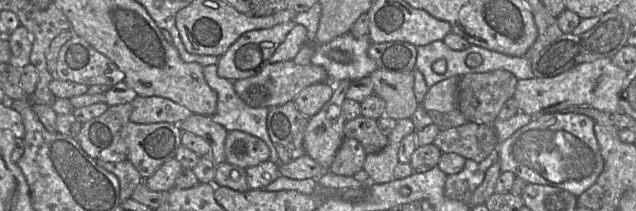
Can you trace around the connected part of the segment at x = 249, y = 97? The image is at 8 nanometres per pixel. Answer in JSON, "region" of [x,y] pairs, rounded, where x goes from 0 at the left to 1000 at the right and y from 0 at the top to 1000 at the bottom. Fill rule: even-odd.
{"region":[[[443,289],[417,313],[406,351],[366,384],[373,450],[392,502],[426,507],[461,479],[481,412],[516,384],[516,346],[503,308],[486,299],[472,308],[458,289]]]}

